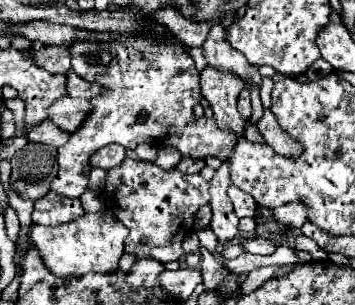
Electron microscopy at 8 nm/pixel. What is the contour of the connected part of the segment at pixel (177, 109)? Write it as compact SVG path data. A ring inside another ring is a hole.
M165 30L161 44L157 36L129 36L121 34L119 42L101 44L101 42L75 42L71 46L73 56L73 72L89 82L97 82L107 88L105 96L91 98L93 112L89 120L71 134L69 142L59 148L59 174L51 182L51 190L63 194L67 198L79 198L87 190L91 164L89 158L99 148L119 142L121 146L135 150L139 144L147 142L153 146L175 146L183 156L191 158L207 158L217 156L219 160L227 160L233 152L233 136L229 132L221 132L213 118L195 118L193 106L199 104L199 72L195 70L193 58L189 56L189 48L183 46L169 30ZM99 50L113 52L111 64L105 68L87 64L85 54L97 54Z

